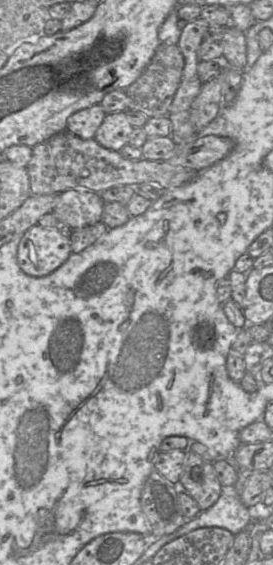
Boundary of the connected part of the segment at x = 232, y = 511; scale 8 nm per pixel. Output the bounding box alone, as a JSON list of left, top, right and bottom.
[163,486,251,543]

